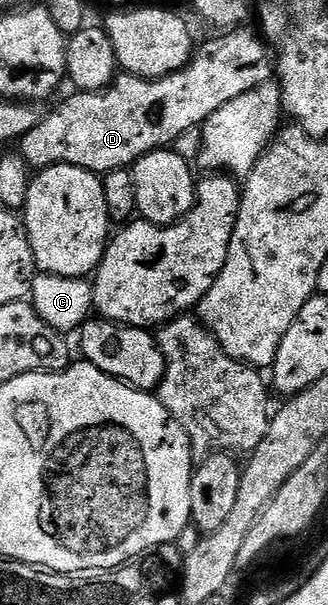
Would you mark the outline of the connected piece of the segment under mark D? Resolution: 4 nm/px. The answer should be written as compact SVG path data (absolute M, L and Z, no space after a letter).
M229 29L221 35L218 39L209 39L205 44L196 48L195 54L189 60L189 64L183 69L179 69L170 75L164 75L162 79L140 79L138 75L131 75L128 73L118 74L117 78L105 88L104 91L77 91L69 95L57 108L54 109L50 115L46 114L40 121L39 125L35 125L35 129L31 129L31 133L27 133L19 140L19 154L29 162L30 168L44 169L47 167L54 167L55 165L63 165L70 163L79 169L87 169L92 171L98 177L104 177L110 171L123 171L132 168L137 160L142 159L147 153L152 151L160 151L162 149L169 149L174 146L173 142L176 139L184 137L188 131L196 132L202 123L205 123L210 117L211 113L215 113L219 109L223 109L223 105L227 105L227 101L235 101L235 97L243 97L243 93L251 93L251 89L255 89L259 85L270 82L275 75L275 59L271 54L270 48L267 46L266 40L262 38L256 30L241 31L245 29Z

